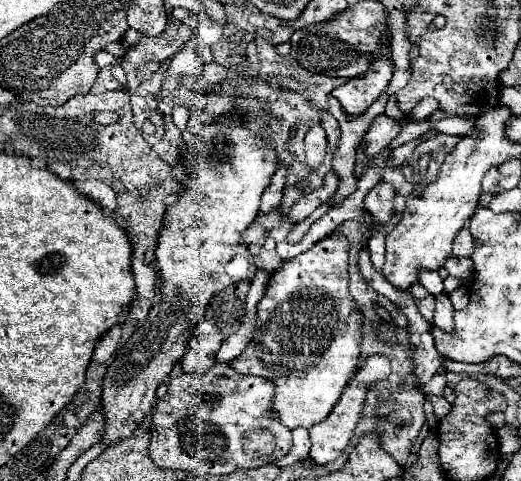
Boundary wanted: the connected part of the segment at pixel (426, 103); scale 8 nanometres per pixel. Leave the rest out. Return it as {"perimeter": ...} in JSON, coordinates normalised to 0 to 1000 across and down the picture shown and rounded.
{"perimeter":[[[812,204],[800,220],[797,220],[797,241],[785,241],[785,254],[812,254],[820,249],[831,233],[839,229],[839,212],[831,204]]]}

